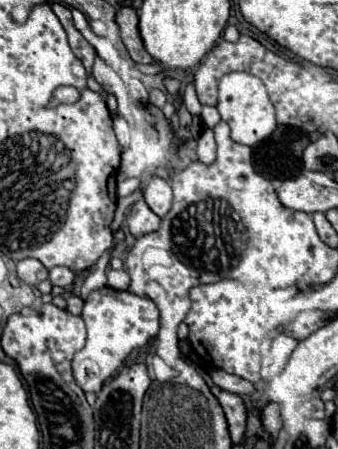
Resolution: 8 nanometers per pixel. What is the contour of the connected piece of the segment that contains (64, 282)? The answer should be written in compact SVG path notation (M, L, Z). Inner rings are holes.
M55 266L49 270L49 282L59 288L67 288L73 282L73 272L63 266Z

